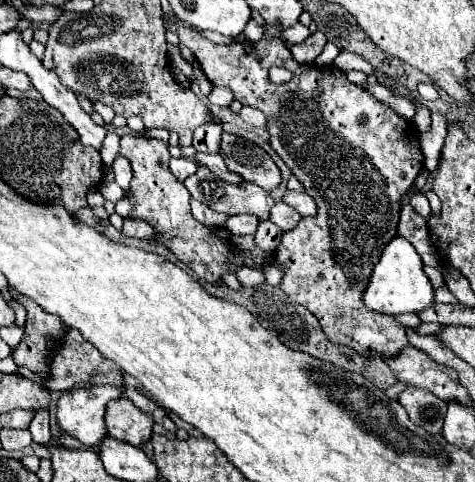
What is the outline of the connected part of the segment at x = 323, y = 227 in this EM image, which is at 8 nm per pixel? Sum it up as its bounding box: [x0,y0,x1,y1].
[163,18,423,356]

